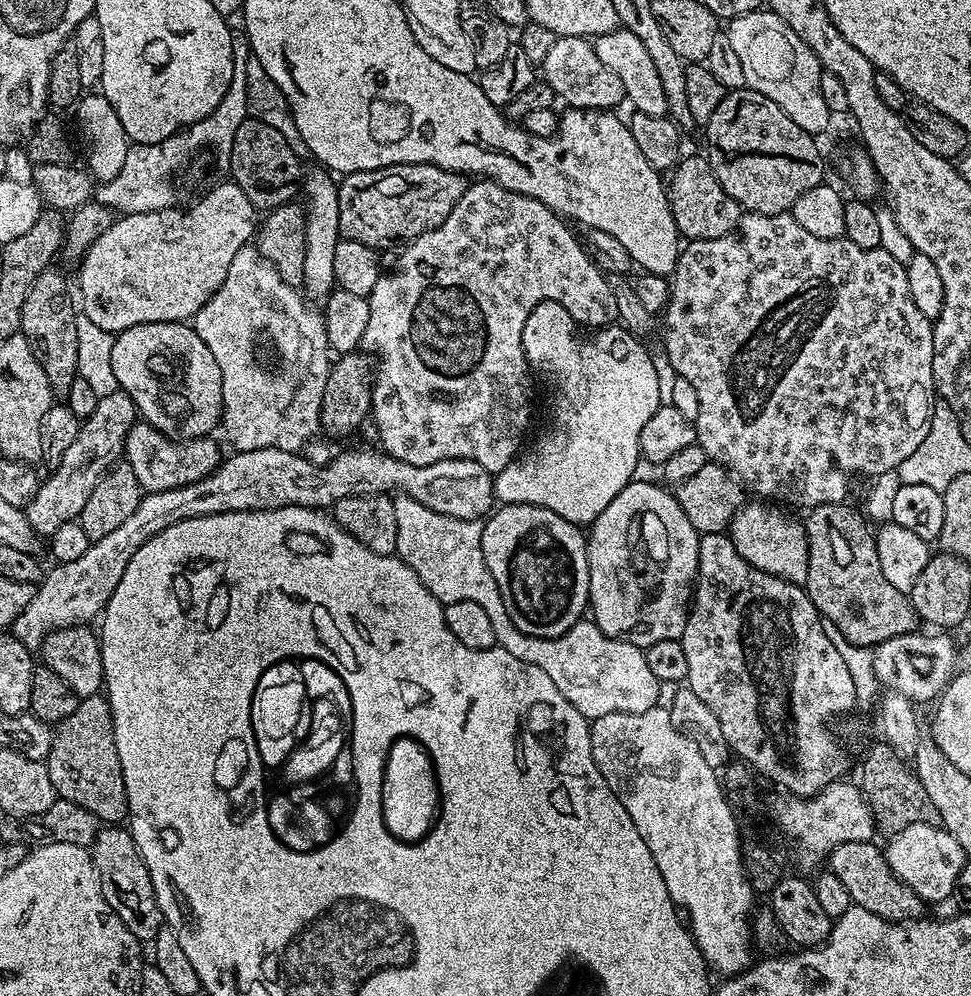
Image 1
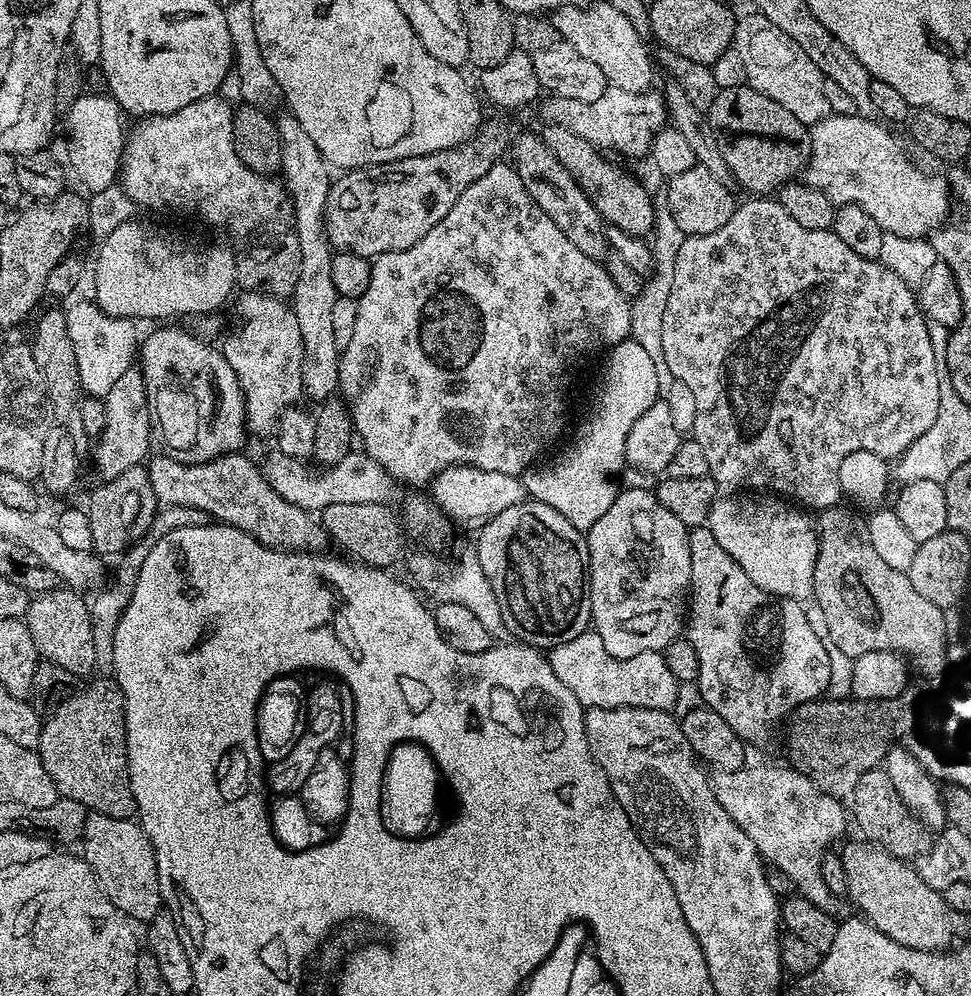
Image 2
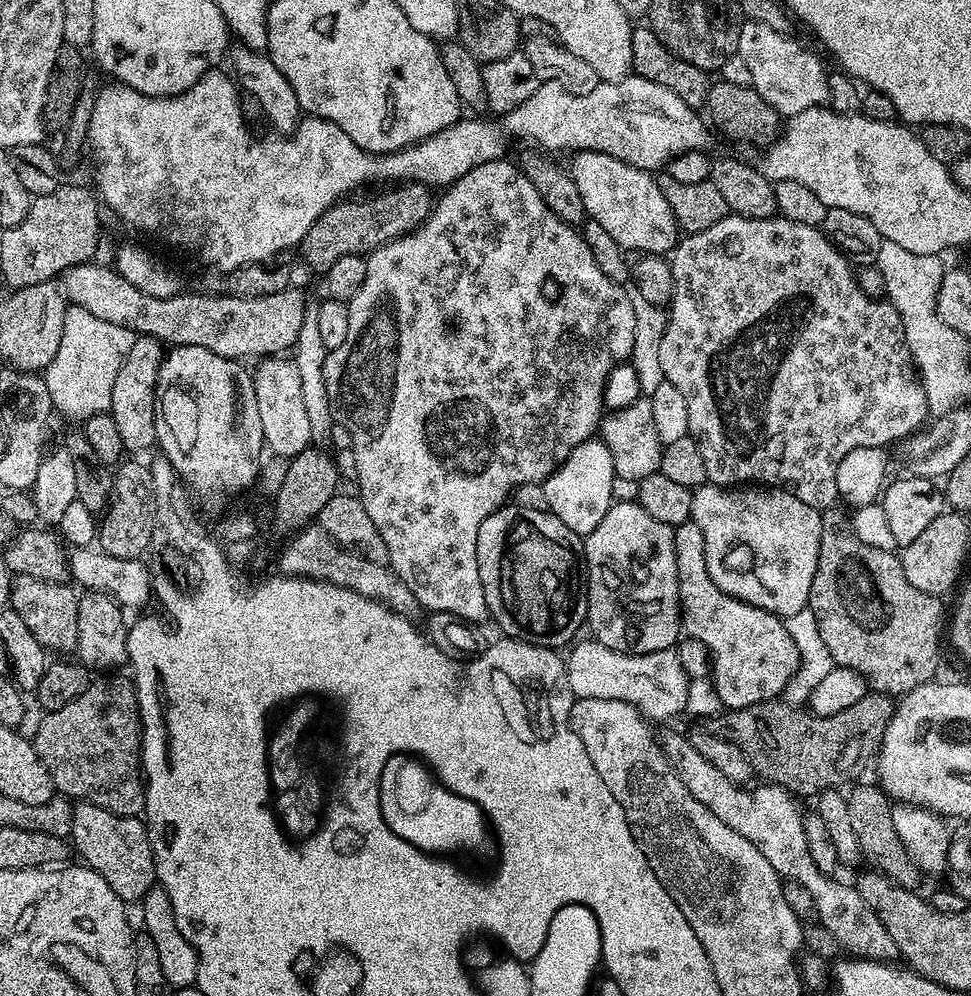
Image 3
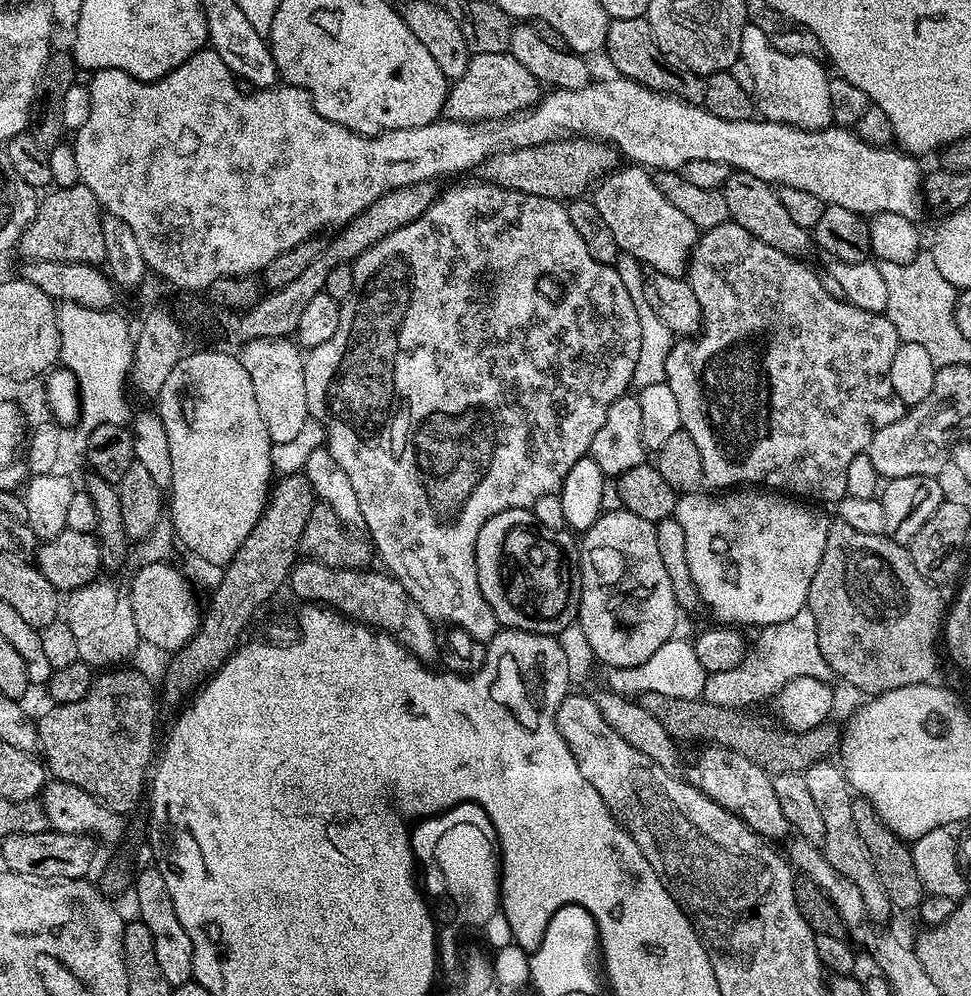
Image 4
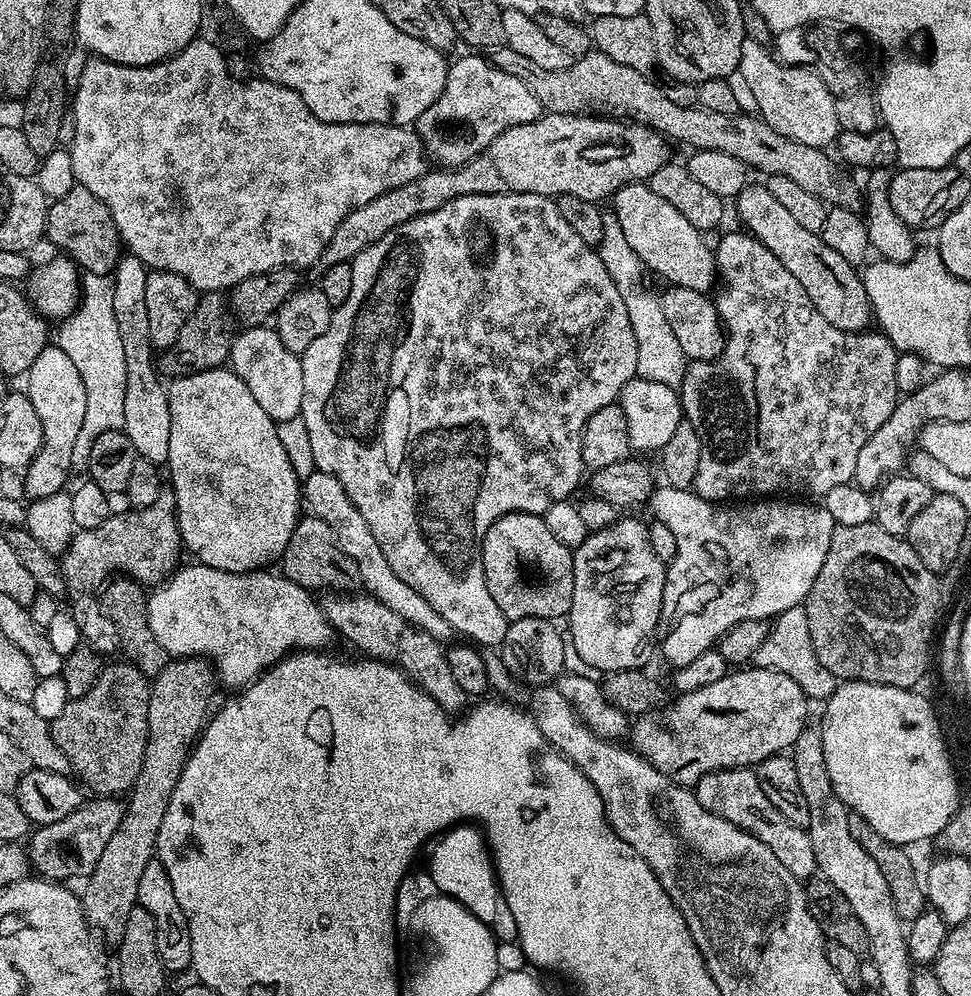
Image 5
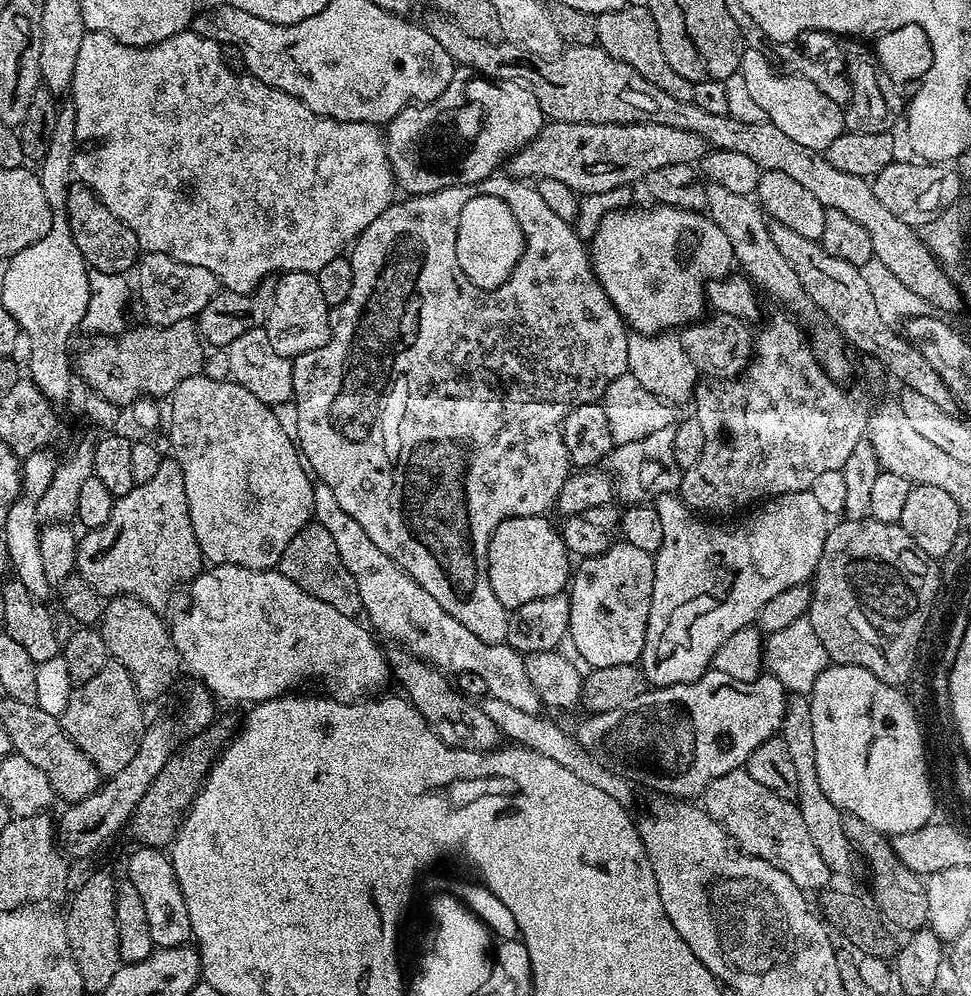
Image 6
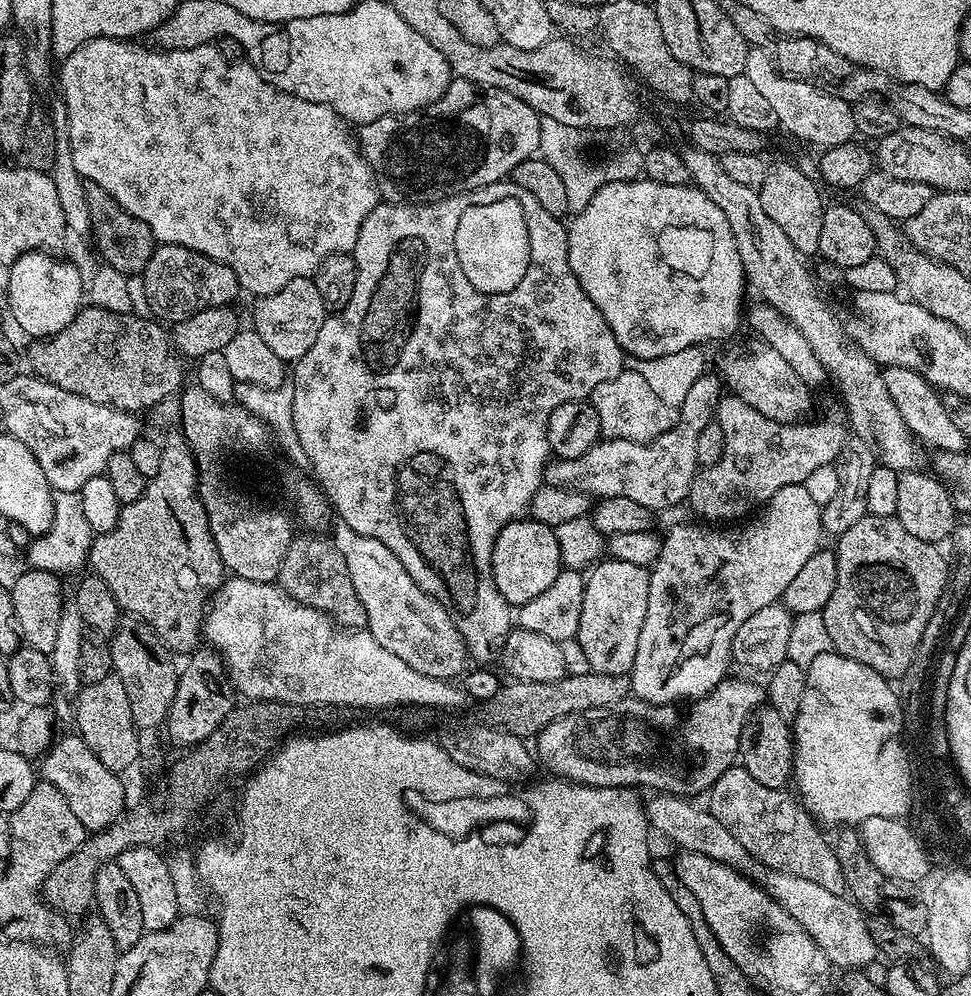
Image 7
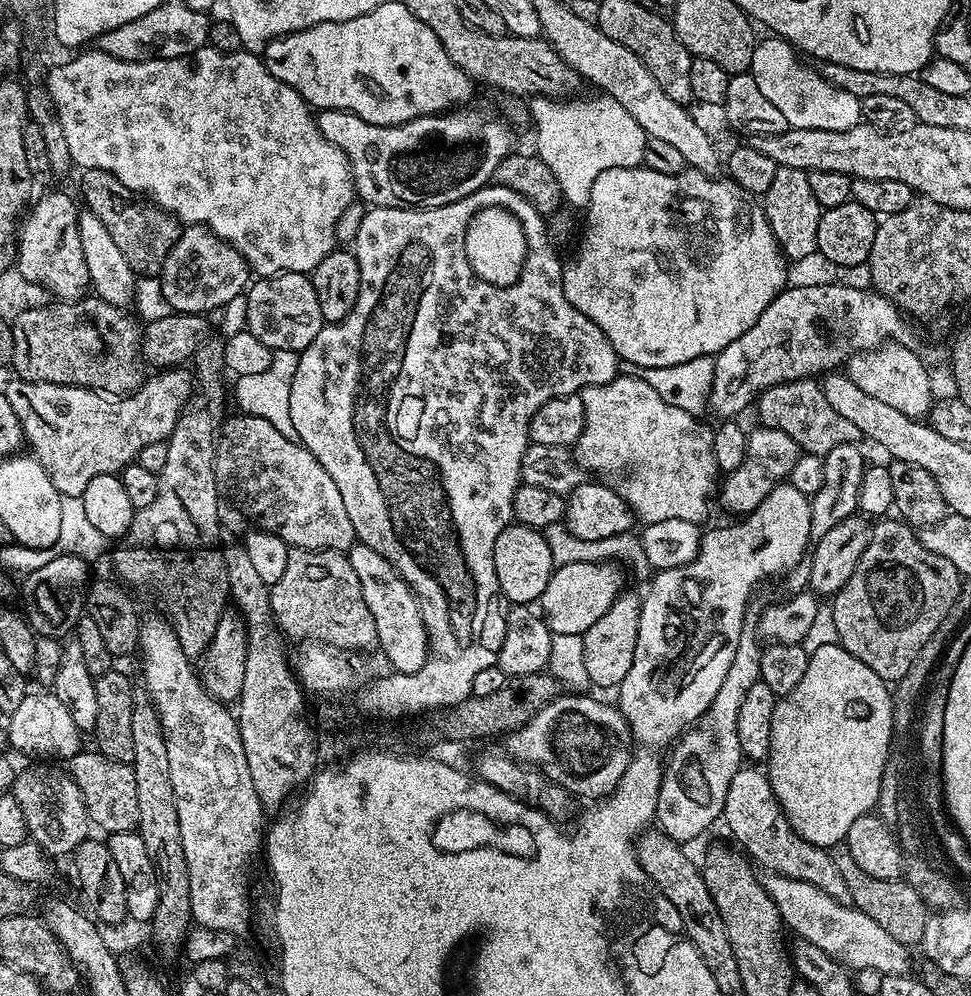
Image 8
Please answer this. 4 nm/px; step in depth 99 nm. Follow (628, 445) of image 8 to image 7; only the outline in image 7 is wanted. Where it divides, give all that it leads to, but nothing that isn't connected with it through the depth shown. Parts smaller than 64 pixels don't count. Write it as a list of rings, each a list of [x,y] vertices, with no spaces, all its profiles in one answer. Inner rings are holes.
[[[635,370],[619,372],[614,378],[602,382],[591,394],[590,402],[598,410],[601,433],[609,440],[639,440],[647,442],[658,438],[676,424],[677,409],[671,408],[654,390],[646,378]]]

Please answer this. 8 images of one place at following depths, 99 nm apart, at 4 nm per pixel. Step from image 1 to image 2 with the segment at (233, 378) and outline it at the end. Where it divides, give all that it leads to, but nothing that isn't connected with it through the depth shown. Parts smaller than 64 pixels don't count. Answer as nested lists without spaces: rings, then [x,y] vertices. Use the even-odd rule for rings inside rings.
[[[244,290],[235,297],[241,324],[225,338],[222,351],[230,370],[238,374],[238,386],[244,392],[244,419],[249,433],[270,437],[286,409],[299,405],[305,395],[300,373],[303,342],[298,320],[281,297],[259,290]]]

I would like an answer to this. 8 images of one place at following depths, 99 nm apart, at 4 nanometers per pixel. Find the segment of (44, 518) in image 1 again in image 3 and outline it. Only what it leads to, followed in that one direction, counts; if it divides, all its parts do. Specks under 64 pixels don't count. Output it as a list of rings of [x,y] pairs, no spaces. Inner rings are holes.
[[[137,335],[127,351],[126,358],[122,361],[122,366],[119,367],[117,378],[114,379],[113,386],[113,400],[110,409],[110,415],[114,418],[114,423],[118,426],[118,434],[122,436],[122,442],[125,449],[129,453],[140,452],[143,448],[148,448],[157,443],[156,438],[156,383],[158,382],[158,370],[162,366],[164,357],[166,355],[165,345],[161,344],[159,340],[152,336]]]

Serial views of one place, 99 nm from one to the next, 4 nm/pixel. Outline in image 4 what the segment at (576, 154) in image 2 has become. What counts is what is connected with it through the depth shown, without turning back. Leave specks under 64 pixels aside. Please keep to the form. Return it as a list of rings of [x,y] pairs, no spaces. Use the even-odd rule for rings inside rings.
[[[629,165],[609,172],[593,189],[592,201],[613,231],[621,253],[632,256],[651,271],[684,276],[700,230],[682,210],[675,209],[657,188],[655,177],[644,167]]]

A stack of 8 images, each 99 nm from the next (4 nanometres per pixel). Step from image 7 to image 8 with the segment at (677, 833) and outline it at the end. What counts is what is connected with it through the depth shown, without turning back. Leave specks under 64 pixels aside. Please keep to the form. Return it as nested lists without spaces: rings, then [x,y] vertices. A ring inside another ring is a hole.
[[[767,871],[761,884],[779,911],[783,925],[796,932],[801,940],[818,946],[833,960],[849,969],[874,970],[877,975],[909,973],[909,947],[890,937],[874,918],[855,906],[842,904],[812,883],[800,879],[786,878],[776,872]]]

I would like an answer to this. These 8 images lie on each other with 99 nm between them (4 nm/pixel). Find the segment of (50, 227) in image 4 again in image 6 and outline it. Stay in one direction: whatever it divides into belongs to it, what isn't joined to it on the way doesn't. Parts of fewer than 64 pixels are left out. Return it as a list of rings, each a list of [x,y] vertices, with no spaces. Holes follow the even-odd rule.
[[[73,182],[69,188],[67,210],[74,241],[78,244],[89,269],[124,274],[128,272],[128,267],[131,269],[137,263],[142,249],[135,234],[130,230],[130,226],[110,214],[108,207],[96,197],[92,189],[85,184]]]

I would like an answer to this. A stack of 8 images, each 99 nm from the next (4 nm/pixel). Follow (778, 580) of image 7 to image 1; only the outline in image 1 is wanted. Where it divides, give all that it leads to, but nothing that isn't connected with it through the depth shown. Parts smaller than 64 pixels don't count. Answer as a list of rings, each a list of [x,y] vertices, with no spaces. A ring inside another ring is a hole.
[[[772,502],[745,503],[729,525],[728,532],[735,548],[752,565],[763,572],[780,576],[791,584],[803,585],[808,573],[808,539],[803,523],[783,512],[785,509]]]

